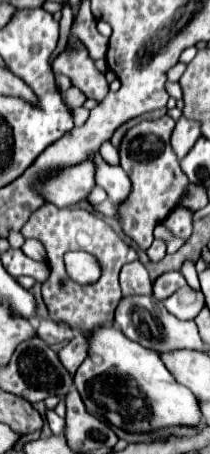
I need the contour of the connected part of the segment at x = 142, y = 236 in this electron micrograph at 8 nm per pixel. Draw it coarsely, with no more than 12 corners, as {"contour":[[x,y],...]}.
{"contour":[[165,115],[127,131],[123,231],[145,251],[189,179]]}

